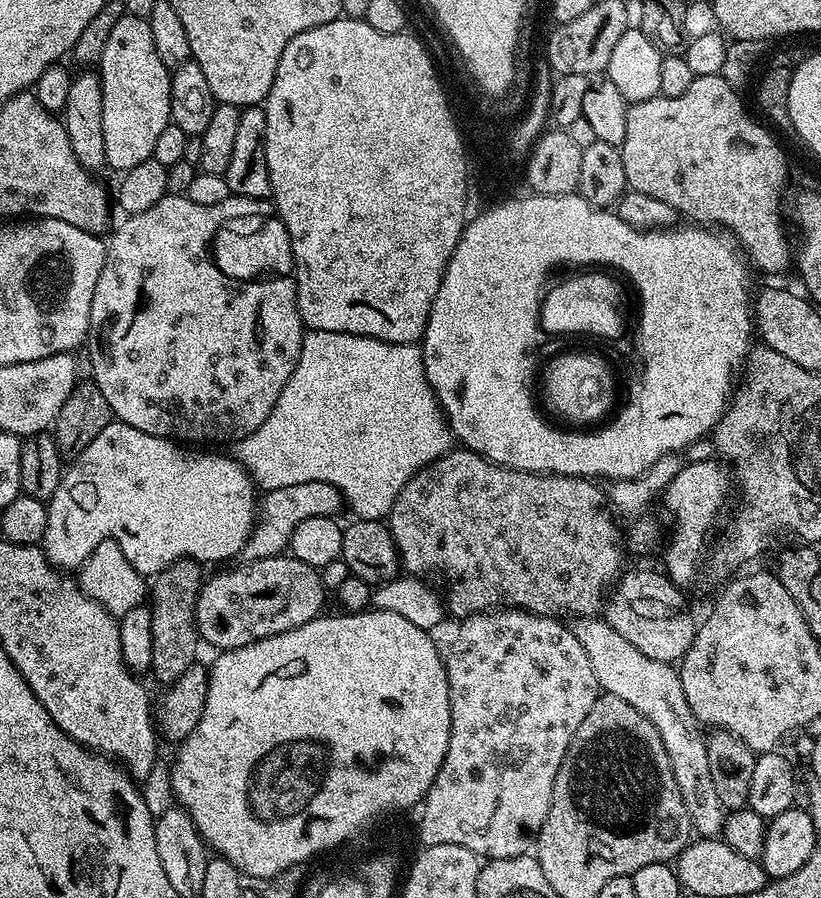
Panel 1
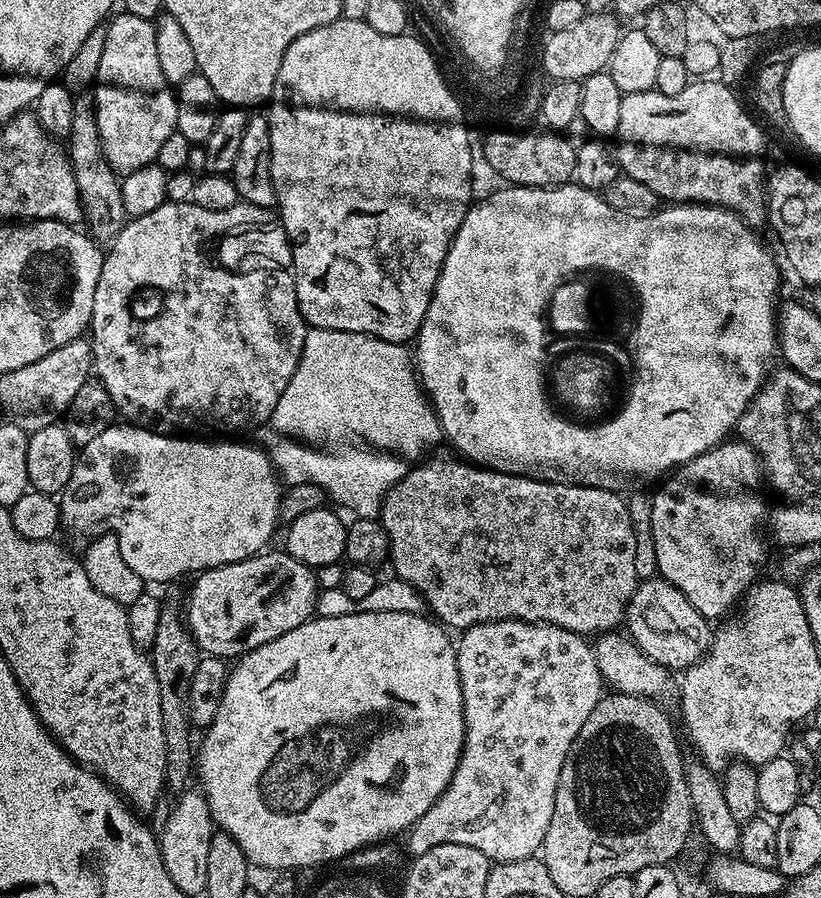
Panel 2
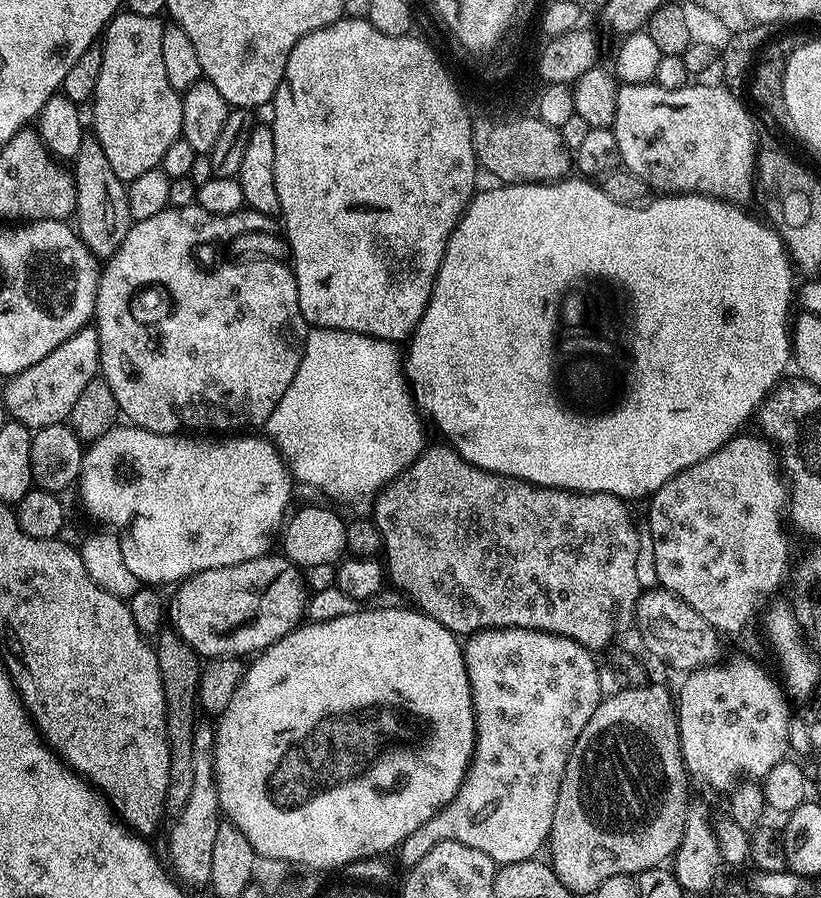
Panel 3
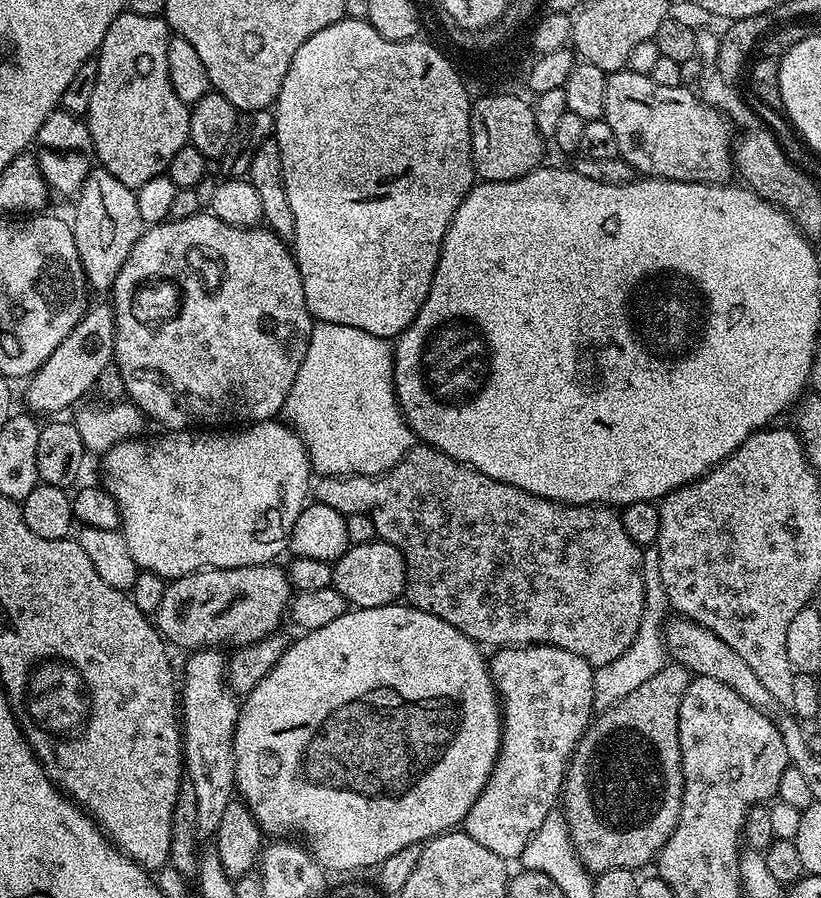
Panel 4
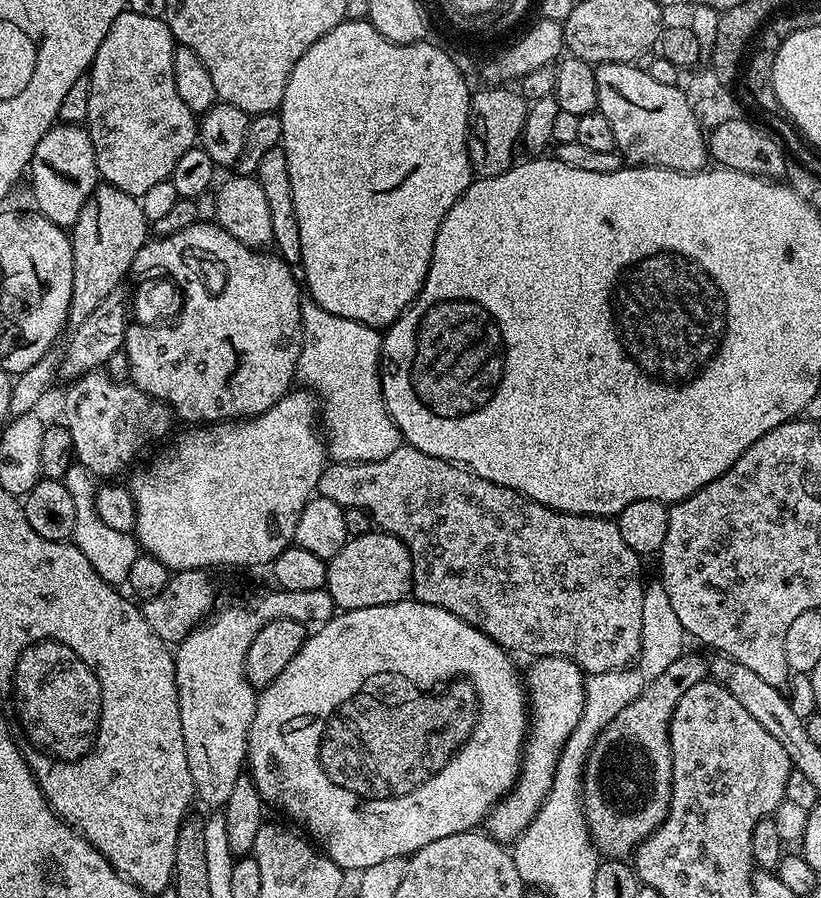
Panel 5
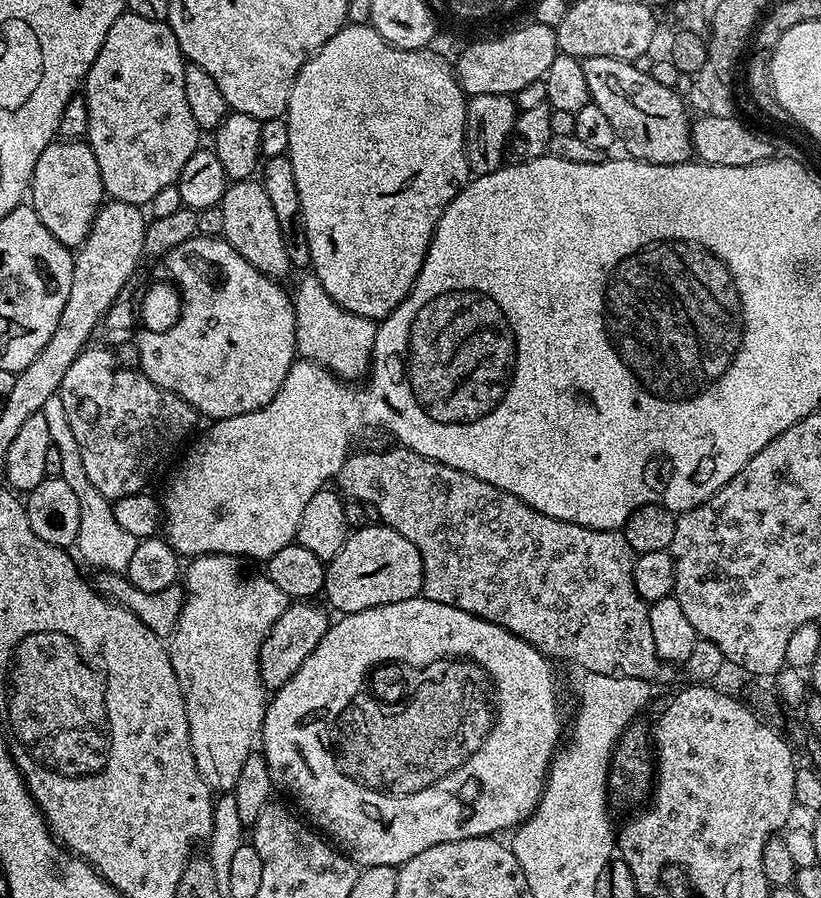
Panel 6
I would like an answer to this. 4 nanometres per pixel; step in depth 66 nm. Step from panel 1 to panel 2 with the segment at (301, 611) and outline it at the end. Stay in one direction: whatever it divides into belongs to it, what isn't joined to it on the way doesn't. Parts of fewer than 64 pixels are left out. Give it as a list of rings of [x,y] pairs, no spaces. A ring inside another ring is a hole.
[[[286,550],[272,551],[259,552],[242,562],[208,568],[193,579],[196,581],[188,592],[186,623],[201,653],[221,658],[239,658],[258,646],[266,646],[266,642],[274,642],[274,638],[282,638],[286,630],[302,626],[313,615],[312,607],[316,604],[318,593],[315,571],[309,565],[298,562],[298,558]]]

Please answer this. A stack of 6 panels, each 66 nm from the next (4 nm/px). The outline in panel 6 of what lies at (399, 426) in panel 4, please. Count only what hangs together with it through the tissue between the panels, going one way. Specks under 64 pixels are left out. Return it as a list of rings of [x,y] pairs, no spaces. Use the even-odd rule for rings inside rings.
[[[304,274],[291,293],[296,319],[296,350],[303,359],[313,360],[344,382],[356,380],[369,371],[377,325],[334,302],[315,274]]]

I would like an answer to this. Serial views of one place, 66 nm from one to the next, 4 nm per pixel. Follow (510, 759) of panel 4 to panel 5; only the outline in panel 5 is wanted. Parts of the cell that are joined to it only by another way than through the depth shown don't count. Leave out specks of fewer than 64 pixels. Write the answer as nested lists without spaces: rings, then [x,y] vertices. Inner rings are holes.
[[[542,656],[531,661],[526,672],[526,684],[530,689],[530,727],[524,742],[524,755],[520,761],[520,774],[516,777],[516,785],[510,792],[505,792],[500,801],[492,807],[486,817],[486,831],[493,840],[515,842],[520,835],[534,822],[542,802],[546,802],[546,794],[550,794],[550,786],[554,786],[554,770],[558,766],[558,758],[562,754],[562,746],[566,746],[566,738],[574,734],[574,726],[578,726],[578,718],[582,718],[584,705],[585,673],[572,660],[561,656]]]

